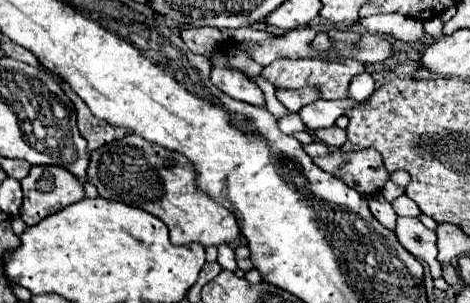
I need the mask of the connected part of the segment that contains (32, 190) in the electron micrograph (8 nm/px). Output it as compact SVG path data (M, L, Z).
M36 165L30 169L28 177L24 177L22 181L22 191L24 191L24 201L22 201L22 207L20 207L20 217L22 221L32 227L36 223L40 223L44 217L72 205L72 203L78 203L80 199L84 199L84 189L82 189L82 183L72 175L68 173L66 169L62 167L50 167L50 165Z

